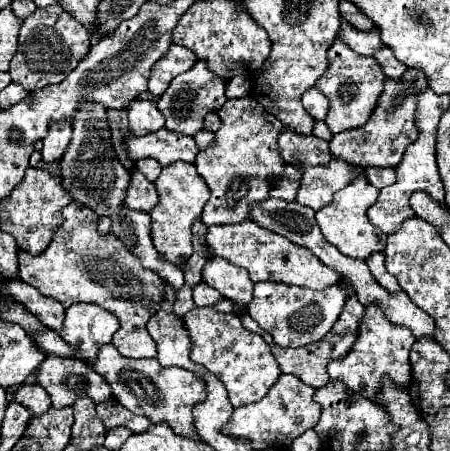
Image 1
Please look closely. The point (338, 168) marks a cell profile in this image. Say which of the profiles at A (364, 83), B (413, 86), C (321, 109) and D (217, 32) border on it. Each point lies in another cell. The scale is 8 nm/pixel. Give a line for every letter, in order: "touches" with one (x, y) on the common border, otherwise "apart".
A: apart
B: touches (347, 162)
C: apart
D: apart

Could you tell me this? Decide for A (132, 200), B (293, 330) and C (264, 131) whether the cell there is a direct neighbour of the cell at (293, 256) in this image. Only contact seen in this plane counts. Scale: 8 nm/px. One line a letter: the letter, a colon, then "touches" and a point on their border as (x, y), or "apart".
A: apart
B: touches (297, 285)
C: touches (228, 222)

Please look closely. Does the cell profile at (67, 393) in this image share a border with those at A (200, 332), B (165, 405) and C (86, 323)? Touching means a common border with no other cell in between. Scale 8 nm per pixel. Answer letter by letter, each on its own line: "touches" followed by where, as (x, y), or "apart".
A: apart
B: touches (103, 378)
C: touches (82, 360)

